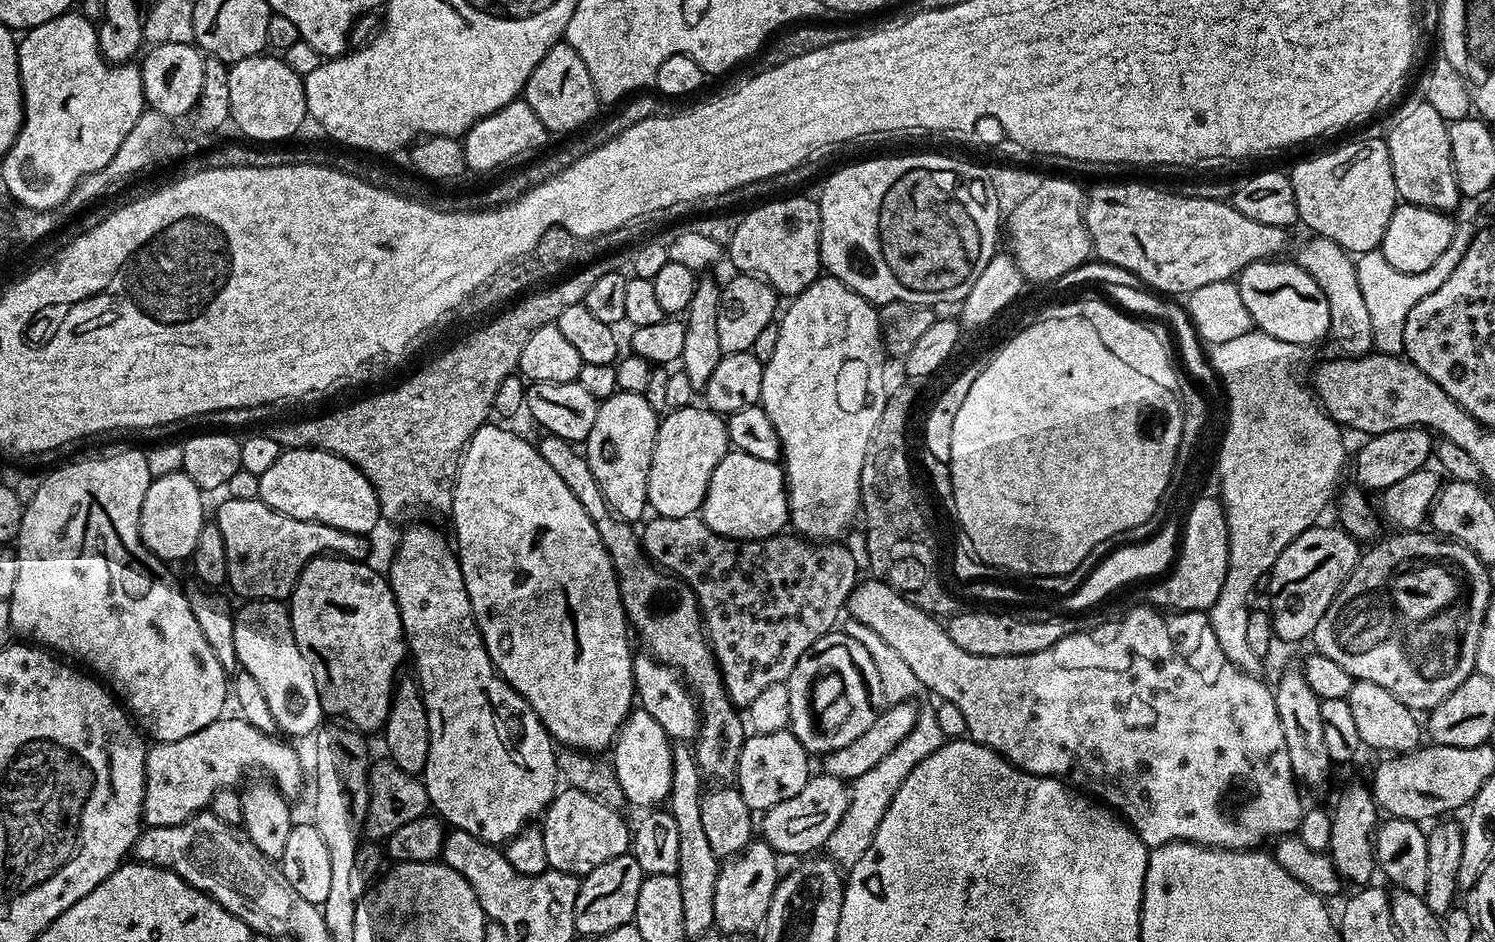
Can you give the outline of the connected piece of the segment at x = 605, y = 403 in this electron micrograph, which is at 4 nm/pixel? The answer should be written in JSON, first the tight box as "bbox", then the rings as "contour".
{"bbox":[586,391,658,522],"contour":[[[616,391],[613,396],[599,401],[594,430],[586,441],[588,465],[602,486],[602,494],[612,511],[622,520],[636,522],[648,503],[650,462],[656,445],[658,413],[646,402],[644,394]]]}

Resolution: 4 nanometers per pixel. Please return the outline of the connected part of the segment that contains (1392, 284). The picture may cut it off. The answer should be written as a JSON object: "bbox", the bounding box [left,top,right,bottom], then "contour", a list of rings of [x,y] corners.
{"bbox":[1355,220,1478,354],"contour":[[[1472,220],[1459,221],[1454,230],[1454,238],[1448,249],[1443,252],[1442,258],[1430,266],[1422,274],[1406,274],[1402,270],[1396,270],[1390,266],[1383,252],[1361,252],[1355,257],[1356,273],[1358,274],[1358,286],[1362,289],[1362,298],[1370,313],[1370,326],[1374,326],[1374,348],[1377,352],[1400,354],[1404,350],[1404,331],[1406,330],[1406,318],[1426,294],[1434,294],[1450,274],[1454,274],[1454,266],[1462,262],[1466,250],[1470,250],[1470,242],[1474,242],[1478,224]]]}

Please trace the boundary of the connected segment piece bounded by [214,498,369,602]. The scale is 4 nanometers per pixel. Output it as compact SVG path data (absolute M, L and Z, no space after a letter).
M227 498L221 499L220 509L217 510L216 516L214 516L214 522L218 526L218 530L222 530L222 542L226 542L226 562L228 563L228 584L230 588L233 588L240 596L248 596L249 601L253 600L278 600L281 602L287 601L292 595L292 590L296 586L296 579L302 574L302 570L306 567L310 561L316 556L322 556L325 554L331 554L333 556L343 556L345 560L359 560L361 562L367 561L368 557L368 540L367 535L359 536L353 532L347 532L341 528L335 528L334 526L326 526L325 524L319 524L313 520L299 520L298 518L290 518L286 514L276 512L270 506L266 506L260 501L259 498L255 500L229 500Z

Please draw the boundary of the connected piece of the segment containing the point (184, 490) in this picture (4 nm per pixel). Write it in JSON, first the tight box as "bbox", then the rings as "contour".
{"bbox":[140,470,206,562],"contour":[[[182,470],[153,479],[146,490],[146,498],[142,498],[140,537],[157,558],[173,562],[187,561],[191,557],[198,534],[202,534],[202,526],[206,523],[203,498],[201,488]]]}

